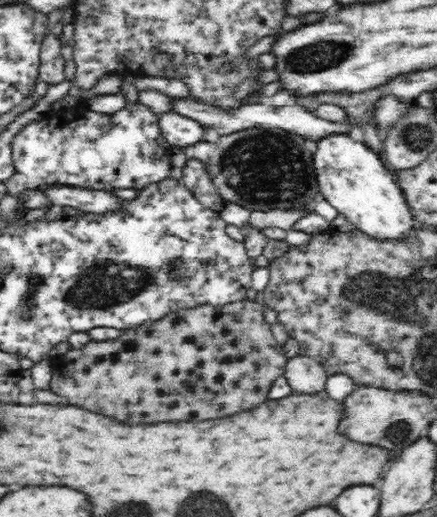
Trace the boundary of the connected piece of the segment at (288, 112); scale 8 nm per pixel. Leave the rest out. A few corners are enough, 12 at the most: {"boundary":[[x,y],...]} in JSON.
{"boundary":[[190,98],[170,110],[220,136],[247,128],[280,129],[318,144],[349,136],[354,118],[329,121],[302,104],[252,104],[230,113]]}

